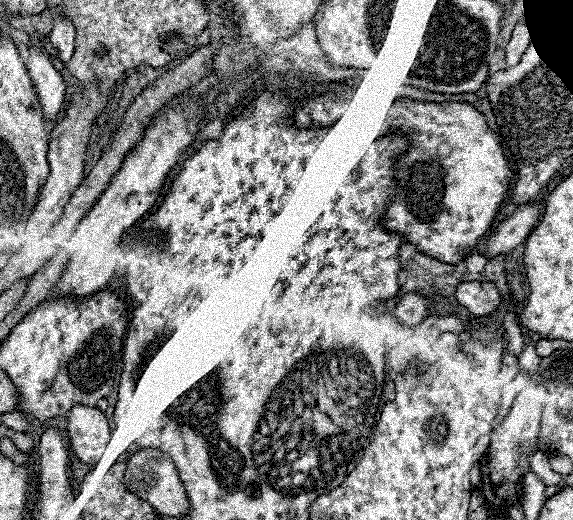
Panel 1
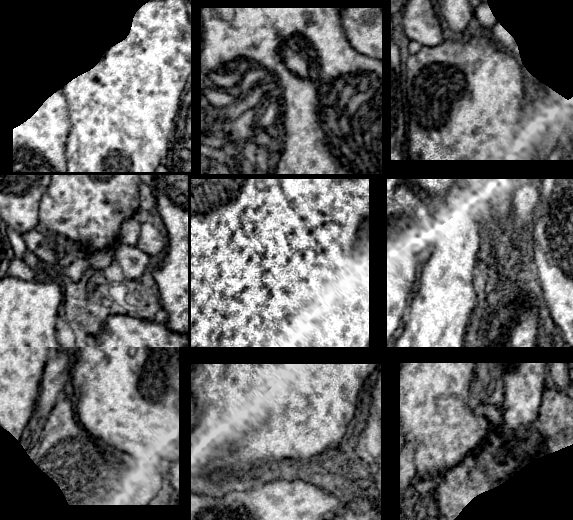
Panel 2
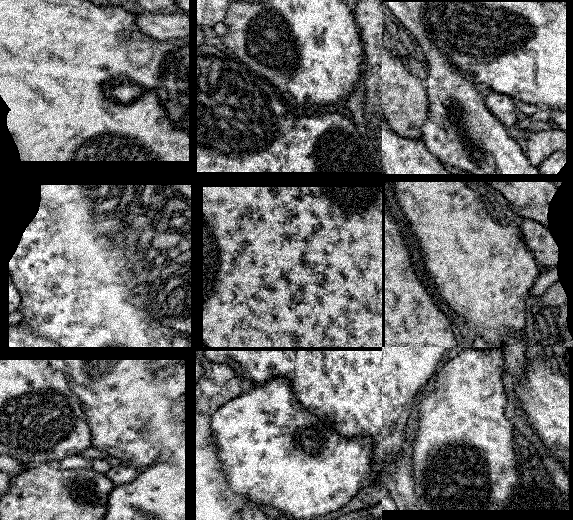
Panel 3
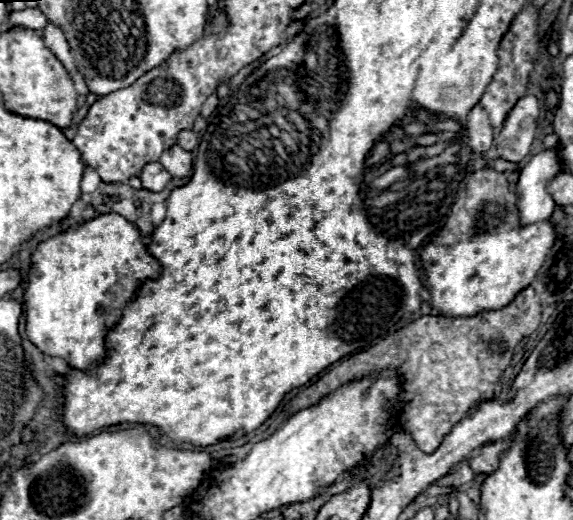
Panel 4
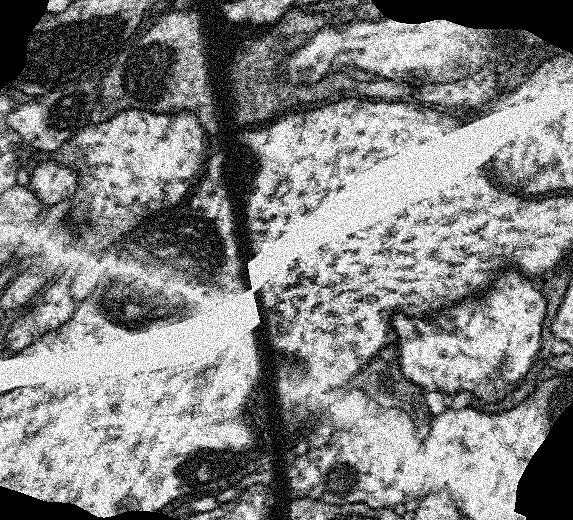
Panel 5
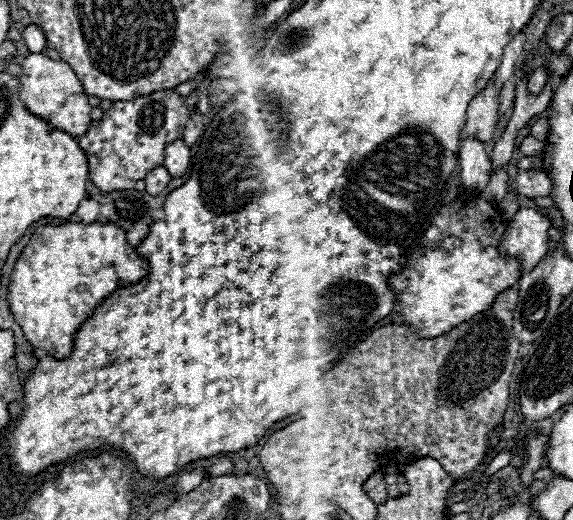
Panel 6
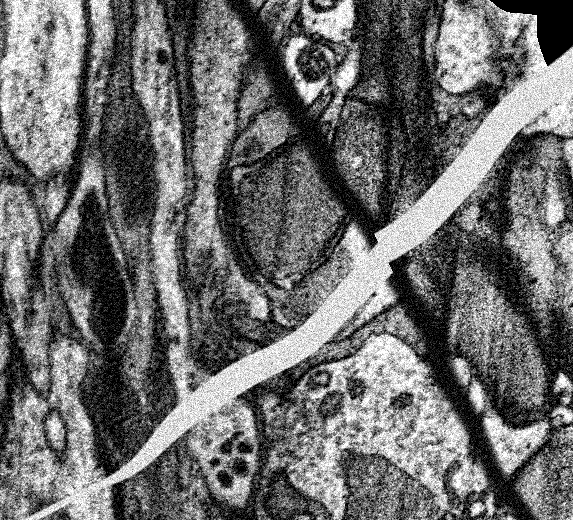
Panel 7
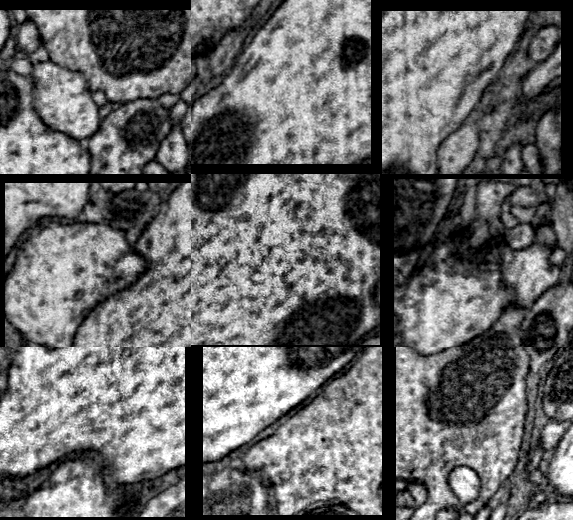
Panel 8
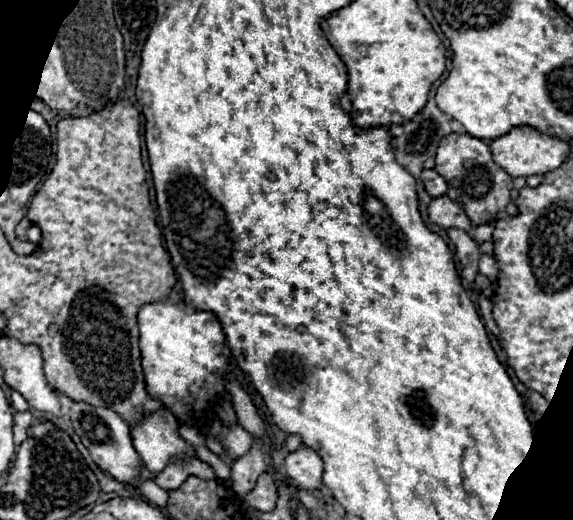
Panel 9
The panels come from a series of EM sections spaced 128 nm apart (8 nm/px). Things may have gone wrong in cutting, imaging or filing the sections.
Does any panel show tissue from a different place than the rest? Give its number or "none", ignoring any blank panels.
7

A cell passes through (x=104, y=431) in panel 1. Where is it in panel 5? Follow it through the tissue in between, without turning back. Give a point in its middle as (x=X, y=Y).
(x=19, y=290)

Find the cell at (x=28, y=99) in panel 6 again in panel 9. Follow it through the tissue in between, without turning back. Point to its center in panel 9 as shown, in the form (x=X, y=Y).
(x=523, y=152)

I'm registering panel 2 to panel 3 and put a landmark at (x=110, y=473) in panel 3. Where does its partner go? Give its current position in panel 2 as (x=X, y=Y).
(x=19, y=257)

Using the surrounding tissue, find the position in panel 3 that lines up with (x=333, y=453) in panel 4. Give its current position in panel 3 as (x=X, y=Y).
(x=483, y=245)

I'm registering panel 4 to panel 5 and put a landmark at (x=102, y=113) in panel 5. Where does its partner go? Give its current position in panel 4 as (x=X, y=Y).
(x=516, y=302)

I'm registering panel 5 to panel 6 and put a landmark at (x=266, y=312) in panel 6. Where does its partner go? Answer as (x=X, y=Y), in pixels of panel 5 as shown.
(x=290, y=216)

